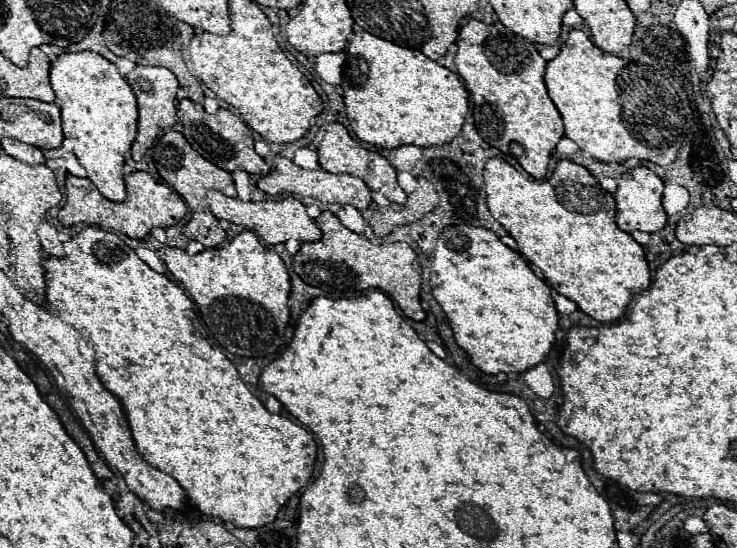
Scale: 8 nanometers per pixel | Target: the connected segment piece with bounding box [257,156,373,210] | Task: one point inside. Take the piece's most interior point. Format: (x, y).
(287, 177)

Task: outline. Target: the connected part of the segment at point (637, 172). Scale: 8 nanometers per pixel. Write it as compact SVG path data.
M635 168L619 176L619 188L615 192L615 206L617 206L617 226L623 232L659 232L667 225L668 214L663 210L663 180L657 178L649 168Z

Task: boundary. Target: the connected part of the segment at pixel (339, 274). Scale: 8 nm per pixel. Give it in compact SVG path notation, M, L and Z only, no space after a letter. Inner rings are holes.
M323 210L315 222L321 228L323 238L319 242L303 242L301 250L293 256L293 270L303 282L321 288L325 294L333 298L361 296L363 292L377 288L393 296L405 312L405 316L413 320L425 320L427 314L419 302L421 268L417 262L417 254L409 244L375 244L365 236L347 230L339 222L339 218L335 218L335 214L329 210Z

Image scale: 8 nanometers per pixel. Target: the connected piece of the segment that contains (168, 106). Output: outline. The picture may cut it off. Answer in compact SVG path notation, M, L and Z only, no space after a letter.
M135 66L129 74L127 80L133 88L133 94L137 96L139 104L139 134L137 140L131 148L131 158L137 162L141 160L145 148L157 138L161 130L171 128L177 122L177 104L175 104L175 92L179 88L177 76L167 70L167 68L153 68L153 66Z

